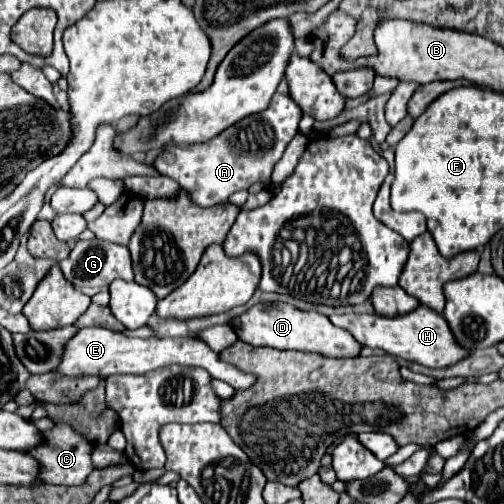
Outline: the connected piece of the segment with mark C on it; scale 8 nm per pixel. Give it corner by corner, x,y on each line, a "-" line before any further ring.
58,423
54,429
42,431
42,433
44,433
44,439
46,439
46,445
30,451
42,463
42,475
40,475
40,479
44,483
82,485
82,481
86,481
88,475
92,473
92,461
90,461
92,447
88,445
88,441
82,435
78,435
66,423

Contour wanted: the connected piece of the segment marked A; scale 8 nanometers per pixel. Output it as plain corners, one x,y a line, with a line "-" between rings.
276,93
268,109
238,121
238,125
224,129
218,133
218,137
212,137
206,143
166,147
164,153
156,157
154,167
160,171
160,175
178,181
178,185
188,193
190,201
200,207
212,207
224,203
232,193
248,189
254,183
272,183
272,169
282,157
286,145
298,133
300,119
300,107
288,95

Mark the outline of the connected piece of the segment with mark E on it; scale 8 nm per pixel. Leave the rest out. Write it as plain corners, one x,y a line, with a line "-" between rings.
86,327
80,329
68,343
62,353
62,361
58,365
58,373
68,377
84,377
84,375
98,375
102,379
110,375
122,375
122,373
150,373
154,369
166,367
166,365
186,365
186,367
202,367
212,377
226,381
234,389
248,389
254,383
252,375
238,373
234,365
228,365
218,359
218,353
214,353
202,339
184,339
184,337
168,337
168,339
130,339
122,333
104,329
104,327

